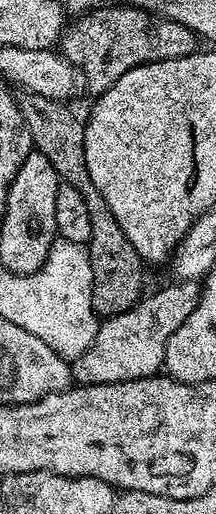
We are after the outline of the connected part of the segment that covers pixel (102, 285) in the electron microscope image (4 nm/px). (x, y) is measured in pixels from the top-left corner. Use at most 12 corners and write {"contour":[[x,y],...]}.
{"contour":[[17,96],[33,150],[84,197],[92,309],[143,298],[141,257],[84,161],[83,120],[65,102]]}

